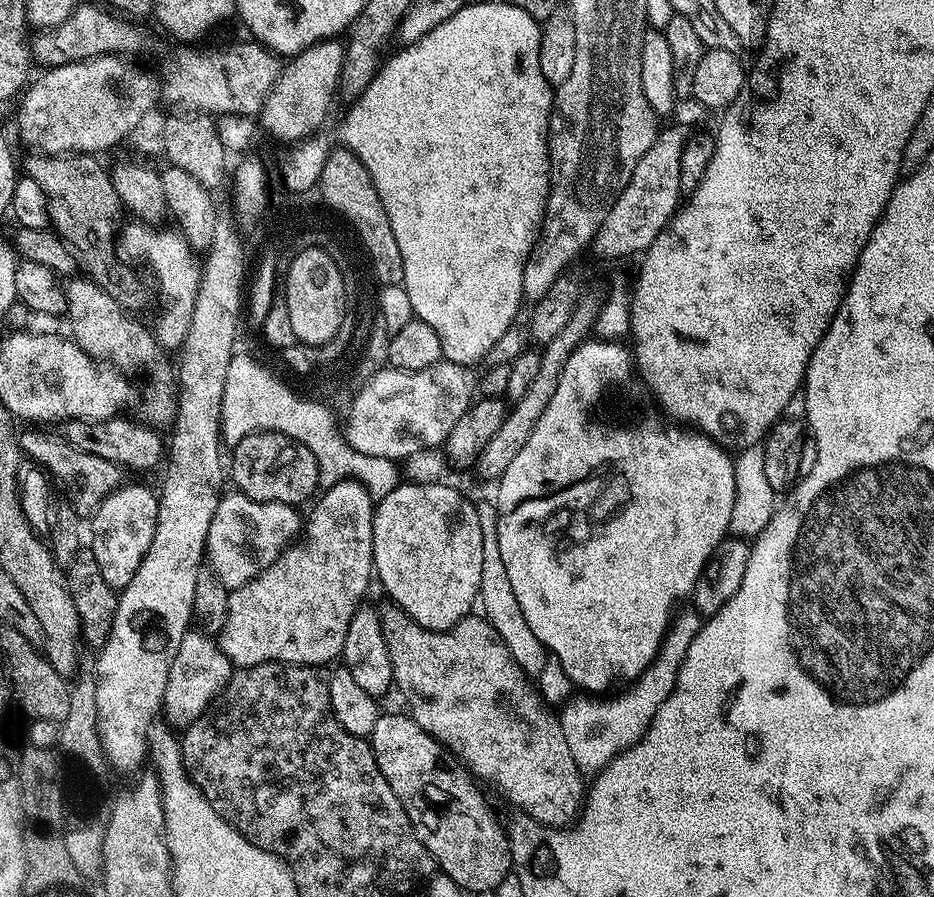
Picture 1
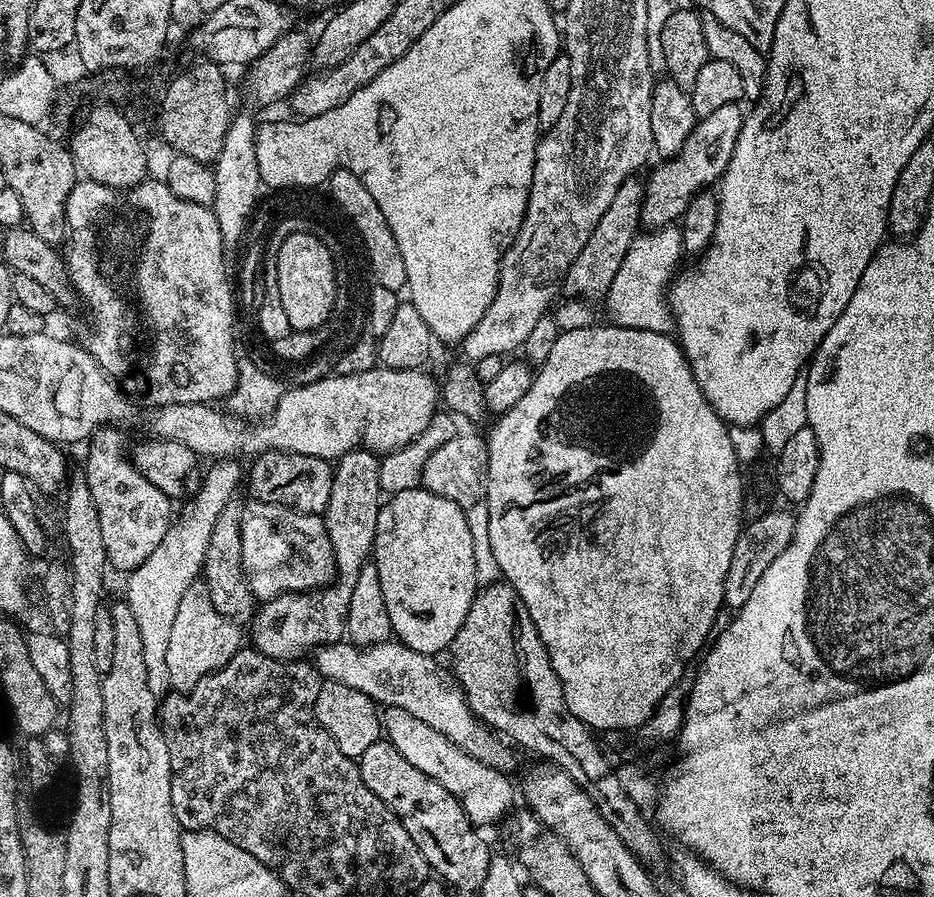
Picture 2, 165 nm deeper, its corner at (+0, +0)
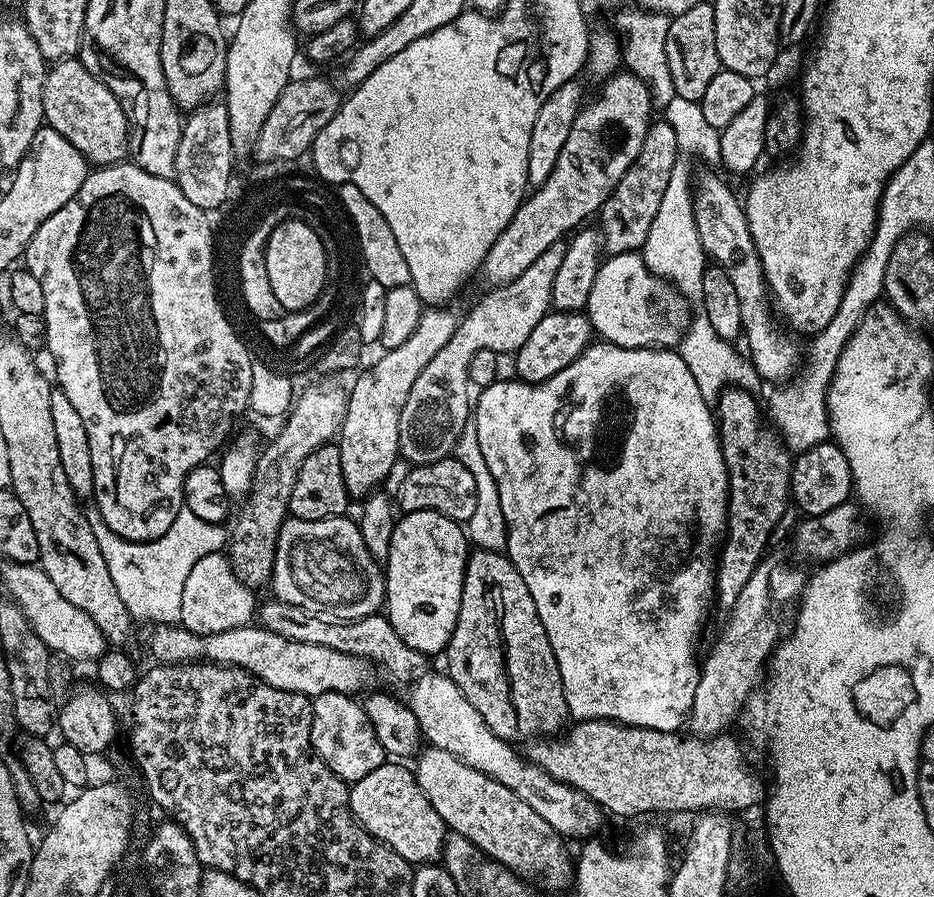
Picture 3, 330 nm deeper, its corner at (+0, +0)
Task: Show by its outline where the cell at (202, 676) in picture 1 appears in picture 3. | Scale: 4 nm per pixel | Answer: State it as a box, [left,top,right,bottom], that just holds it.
[180,551,258,636]

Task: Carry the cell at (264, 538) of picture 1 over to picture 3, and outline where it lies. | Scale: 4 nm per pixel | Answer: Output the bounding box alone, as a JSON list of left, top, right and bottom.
[271,515,385,620]

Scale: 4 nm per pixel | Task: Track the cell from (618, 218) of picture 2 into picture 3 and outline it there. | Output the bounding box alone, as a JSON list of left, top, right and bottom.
[598,118,681,256]

